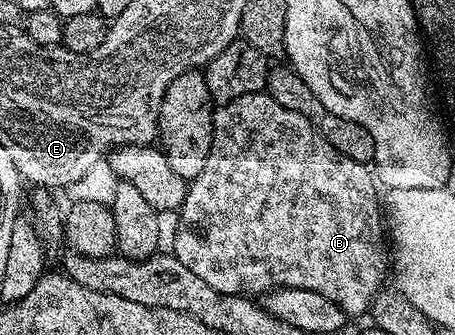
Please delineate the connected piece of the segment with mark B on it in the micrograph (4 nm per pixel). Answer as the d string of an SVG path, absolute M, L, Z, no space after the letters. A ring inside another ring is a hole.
M263 91L263 92L252 92L252 93L251 93L251 94L243 94L243 95L242 95L242 96L240 96L240 97L239 97L239 98L235 98L235 99L234 99L234 100L232 100L232 102L230 102L230 104L222 104L222 105L220 105L220 107L218 107L218 108L217 108L217 109L216 109L216 111L214 111L214 114L213 114L213 145L212 145L212 146L211 146L211 150L210 150L210 151L209 151L209 157L208 157L208 158L207 158L207 166L206 166L206 167L205 167L205 168L204 168L204 169L203 169L203 170L199 170L199 174L198 174L198 175L197 175L197 176L196 176L196 177L195 177L195 178L194 178L194 179L193 179L193 181L191 181L191 183L190 183L190 184L189 184L189 185L188 185L188 192L187 192L187 194L186 194L186 198L185 198L185 201L183 201L183 203L182 203L182 204L181 204L181 207L180 207L180 209L179 209L179 215L180 215L180 220L179 220L179 222L178 222L178 234L177 234L177 235L176 235L176 237L175 237L175 248L174 248L174 252L173 252L173 255L175 255L175 256L177 256L177 258L178 258L178 260L179 260L179 262L183 262L183 265L184 265L184 266L187 266L187 268L188 268L188 270L191 270L191 271L192 271L192 273L194 273L194 274L195 274L195 275L196 275L196 277L200 277L200 278L203 278L203 281L205 281L205 282L207 282L207 284L208 284L208 285L210 285L210 286L213 286L213 287L214 287L214 288L215 288L215 290L219 290L219 291L220 291L220 292L222 292L222 293L223 293L223 294L231 294L231 295L232 295L232 296L239 296L239 295L242 295L242 294L254 294L254 293L253 293L253 292L258 292L258 294L264 294L264 293L266 293L266 292L272 292L272 291L273 291L273 289L274 289L274 288L302 288L302 289L303 289L303 290L315 290L315 294L323 294L323 298L331 298L331 302L335 302L335 306L339 306L339 307L340 307L340 308L342 308L342 310L344 310L344 312L345 312L345 315L346 315L346 317L349 317L349 318L353 318L353 316L361 316L361 315L363 315L363 314L364 314L364 312L365 312L365 315L366 315L366 313L368 313L368 312L369 312L369 311L370 311L370 309L372 309L372 307L373 307L373 299L375 299L375 298L376 298L376 296L377 296L377 294L378 294L378 292L380 292L380 291L381 291L381 289L382 289L382 287L383 287L383 285L384 285L384 284L385 284L385 283L386 283L386 280L387 280L387 273L388 273L388 272L389 272L389 271L390 271L390 268L391 268L391 261L390 261L390 249L389 249L389 248L388 248L388 247L387 247L387 229L386 229L386 225L385 225L385 224L384 224L384 223L383 223L383 204L382 204L382 201L381 201L381 200L380 200L380 199L379 199L379 192L378 192L378 196L377 196L377 188L378 188L378 189L379 189L379 184L378 184L378 181L377 181L377 180L376 180L376 179L375 179L375 176L374 176L374 173L373 173L373 172L372 172L372 171L371 171L371 168L370 168L370 165L367 165L367 164L360 164L360 163L359 163L359 162L355 162L355 161L354 161L354 160L352 160L352 159L351 159L351 158L347 158L347 157L346 157L346 156L344 156L344 155L343 155L343 154L339 154L339 150L335 150L335 146L331 146L331 145L330 145L330 144L328 144L328 142L327 142L327 141L325 141L325 139L324 139L324 138L322 138L322 137L321 137L321 136L320 136L320 134L318 134L318 132L317 132L317 131L316 131L316 130L315 130L315 126L314 126L314 125L313 125L313 124L312 124L312 123L311 123L311 122L307 122L307 118L303 118L303 114L295 114L295 110L287 110L287 106L279 106L279 102L275 102L275 98L271 98L271 97L270 97L270 96L269 96L269 94L268 94L268 92L266 92L266 91Z

